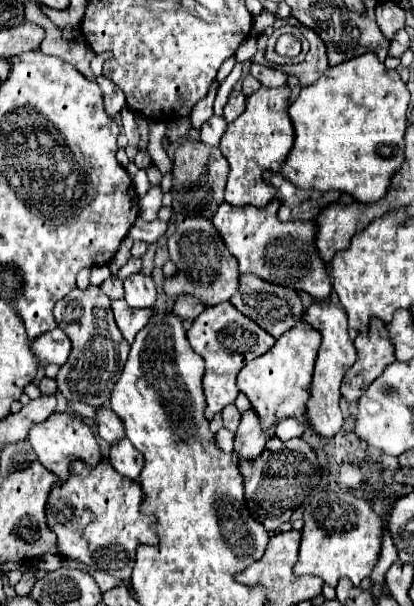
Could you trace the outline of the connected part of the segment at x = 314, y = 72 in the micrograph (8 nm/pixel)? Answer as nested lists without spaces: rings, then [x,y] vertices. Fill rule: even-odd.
[[[300,25],[300,31],[308,39],[310,51],[308,51],[308,55],[306,55],[306,59],[302,63],[292,65],[292,69],[286,69],[286,73],[298,77],[302,87],[306,87],[306,85],[316,83],[316,79],[322,77],[322,73],[328,69],[328,59],[326,59],[326,47],[318,39],[318,35],[314,31],[310,31],[308,27],[304,27],[304,25]]]

